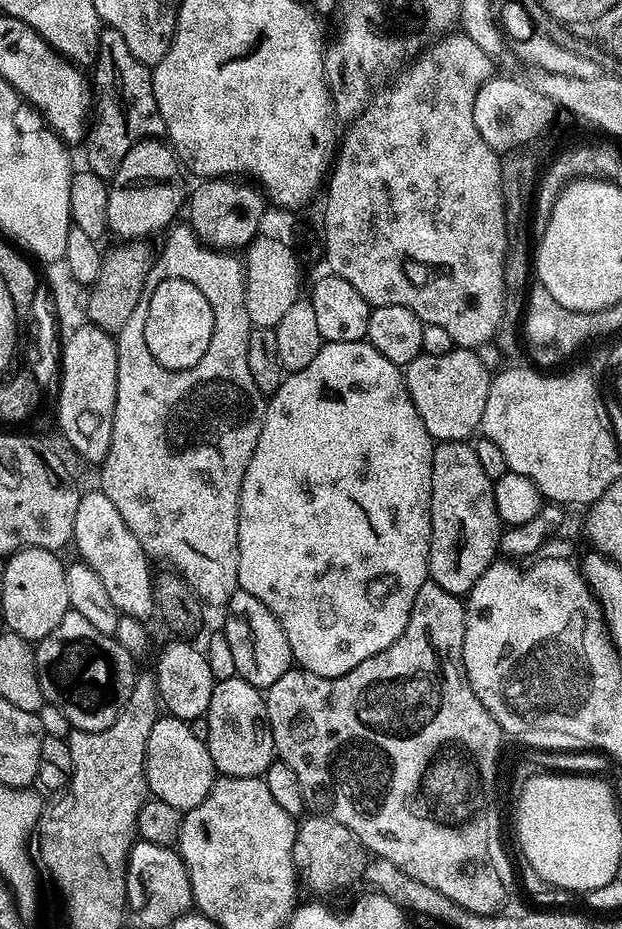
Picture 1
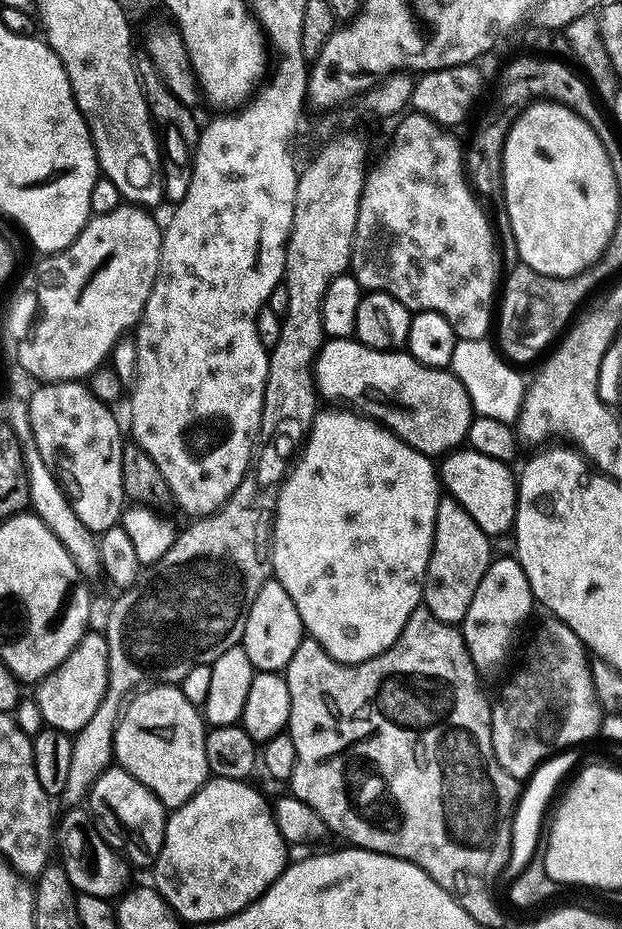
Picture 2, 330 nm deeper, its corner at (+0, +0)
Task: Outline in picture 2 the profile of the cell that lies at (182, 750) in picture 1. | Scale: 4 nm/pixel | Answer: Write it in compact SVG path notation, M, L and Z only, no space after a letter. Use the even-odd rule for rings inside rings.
M156 682L151 686L153 688L141 687L123 705L124 712L122 708L116 721L112 751L119 767L126 769L134 778L138 778L138 782L142 782L142 786L149 788L164 803L165 809L175 810L181 808L210 779L206 762L206 721L201 709L192 704L177 685Z

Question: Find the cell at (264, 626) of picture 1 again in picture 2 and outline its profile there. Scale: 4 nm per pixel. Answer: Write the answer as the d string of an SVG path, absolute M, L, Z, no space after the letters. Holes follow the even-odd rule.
M269 578L262 590L258 590L258 598L254 598L254 606L250 606L246 614L242 639L246 658L250 658L256 672L283 673L290 658L294 658L294 650L298 650L305 639L304 623L298 614L298 606L294 606L294 598L286 594L286 586L282 586L275 578Z

